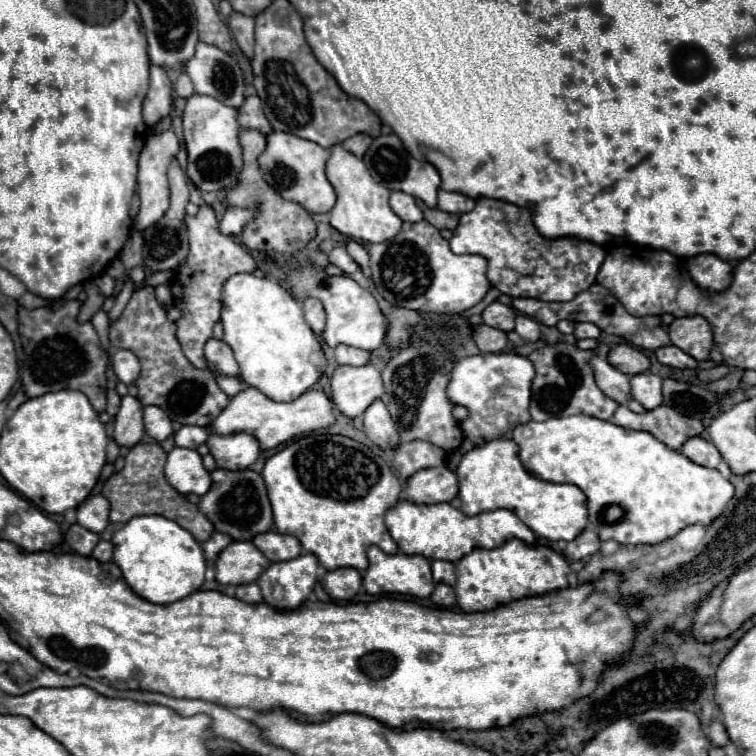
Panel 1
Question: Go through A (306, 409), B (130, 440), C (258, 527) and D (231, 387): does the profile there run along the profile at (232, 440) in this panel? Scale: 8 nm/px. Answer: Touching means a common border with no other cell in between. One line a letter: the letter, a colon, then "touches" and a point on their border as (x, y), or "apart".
A: touches (237, 433)
B: apart
C: touches (231, 469)
D: apart

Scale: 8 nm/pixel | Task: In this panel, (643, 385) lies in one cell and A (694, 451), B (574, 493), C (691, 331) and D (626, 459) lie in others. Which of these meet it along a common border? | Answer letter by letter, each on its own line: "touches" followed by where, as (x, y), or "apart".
A: apart
B: apart
C: apart
D: apart

